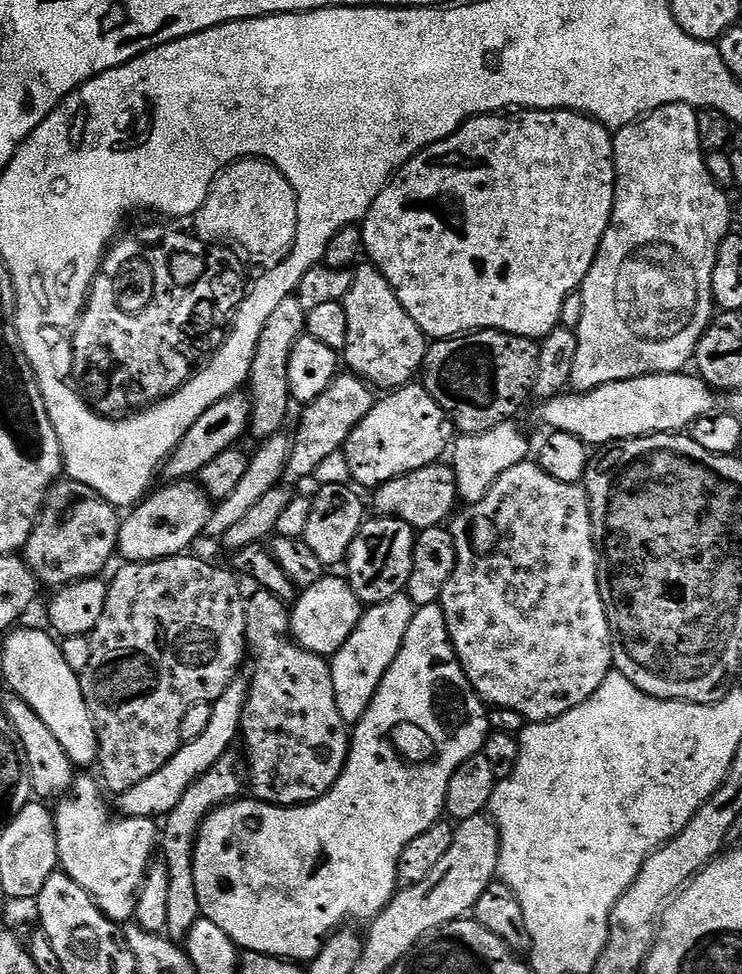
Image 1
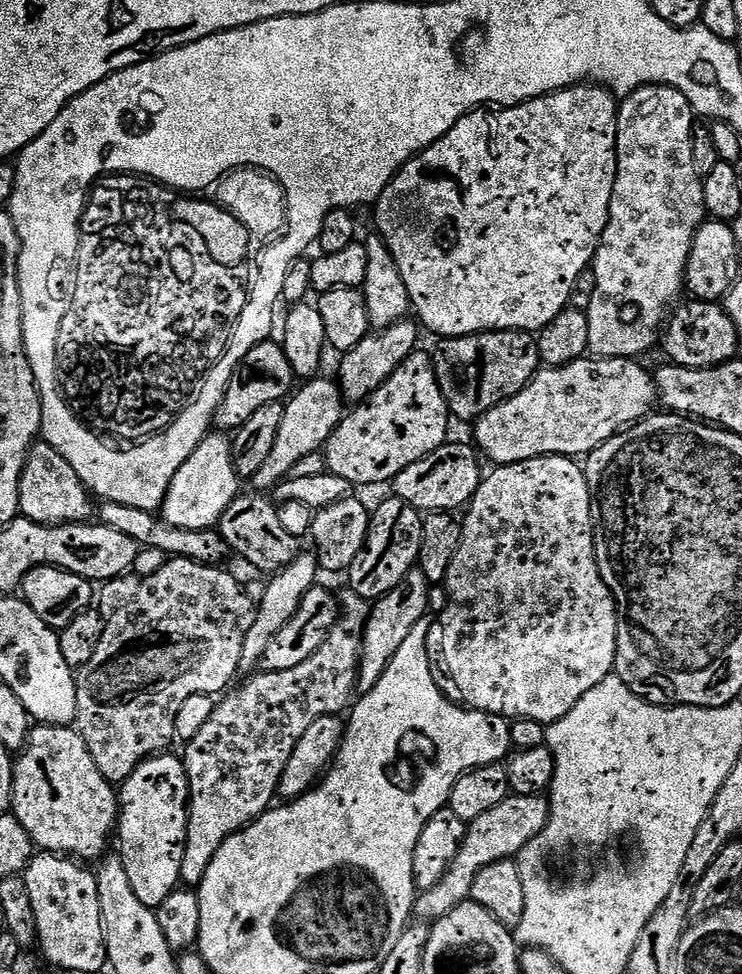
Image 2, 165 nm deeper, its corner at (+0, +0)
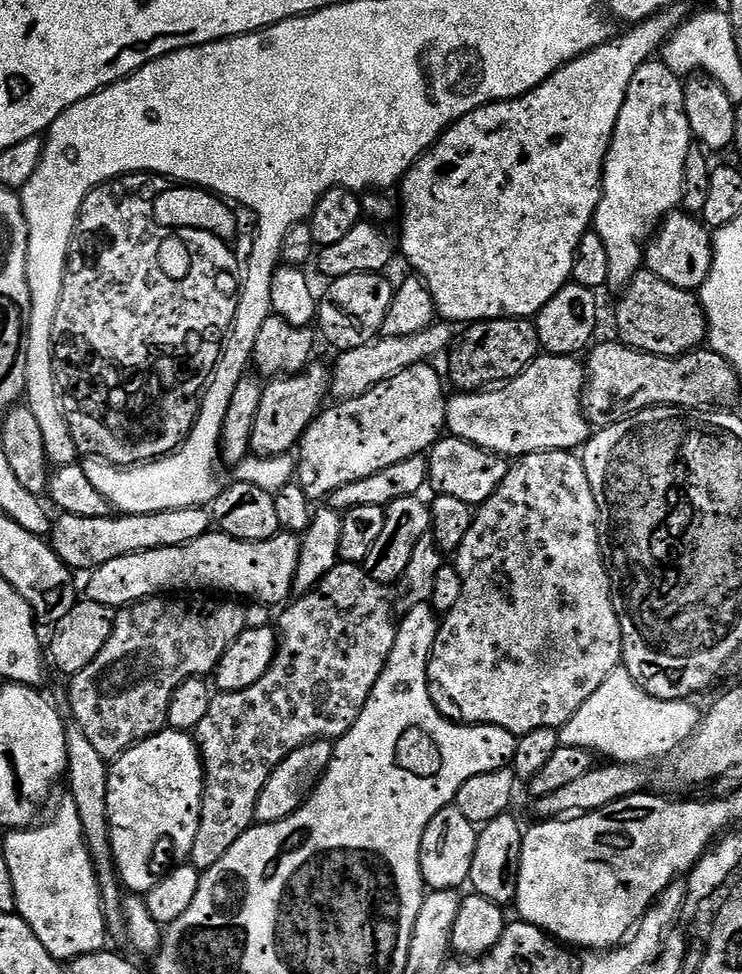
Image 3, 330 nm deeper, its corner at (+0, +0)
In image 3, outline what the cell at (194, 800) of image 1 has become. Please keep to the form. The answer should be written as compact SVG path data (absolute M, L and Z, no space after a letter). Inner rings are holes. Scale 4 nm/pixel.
M337 563L336 568L330 570L330 574L326 574L326 578L322 578L322 582L316 585L311 592L303 593L299 598L293 599L284 610L285 612L280 616L280 624L278 623L276 659L268 667L266 674L261 680L254 682L254 686L250 686L246 690L220 694L213 698L210 702L210 710L206 710L206 718L202 718L202 722L198 722L198 726L194 730L196 745L200 747L200 761L204 764L204 797L200 807L198 834L194 834L194 846L192 847L190 863L192 867L197 868L202 874L208 872L210 866L216 865L217 862L222 862L222 857L226 854L226 850L230 850L230 846L234 846L234 842L238 842L238 838L242 838L242 834L246 834L248 829L257 823L255 808L258 806L258 798L262 794L262 788L266 786L271 772L292 751L298 750L299 747L310 743L312 740L321 738L335 742L348 733L350 726L354 726L354 722L358 722L358 714L362 714L362 710L370 698L370 690L374 690L374 682L378 682L378 678L390 658L390 650L394 650L394 638L398 627L397 621L395 619L392 621L392 616L394 617L394 600L390 595L389 589L377 582L370 575L367 567L358 564Z

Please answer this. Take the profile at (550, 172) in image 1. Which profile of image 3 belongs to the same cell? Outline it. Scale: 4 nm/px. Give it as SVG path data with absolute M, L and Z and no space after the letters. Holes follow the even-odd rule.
M673 6L665 10L665 12L659 12L656 16L651 16L649 20L644 20L640 24L633 24L624 32L621 36L613 35L606 41L605 44L600 44L594 50L590 50L586 54L582 54L578 58L574 58L566 66L562 66L558 71L550 77L546 82L542 82L533 92L527 92L524 96L517 96L515 100L498 100L491 104L486 104L482 108L476 108L470 114L466 114L462 119L456 121L419 160L416 161L416 165L405 174L402 183L399 185L398 191L398 225L400 224L400 244L398 240L398 248L404 251L404 256L408 259L408 264L413 273L419 276L421 280L426 282L426 286L430 290L430 294L434 298L434 306L436 307L436 315L441 321L447 322L449 325L457 326L456 324L464 324L463 326L471 326L473 324L480 324L483 320L527 320L529 318L535 318L540 311L546 306L546 302L550 302L550 298L554 298L554 294L558 294L558 290L562 290L564 285L572 280L572 271L574 270L574 258L576 257L576 251L578 246L582 242L584 235L590 231L593 227L596 211L600 205L600 198L604 194L604 159L608 156L608 148L612 144L612 135L614 130L618 126L618 114L622 114L622 106L626 102L626 94L630 90L630 78L634 78L634 74L638 71L642 65L648 63L663 49L664 45L668 43L668 40L676 29L680 27L686 20L686 14L679 6Z

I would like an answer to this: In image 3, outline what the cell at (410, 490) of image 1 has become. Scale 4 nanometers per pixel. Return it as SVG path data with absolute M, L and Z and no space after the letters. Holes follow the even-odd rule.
M448 434L436 441L427 453L428 484L431 491L446 498L459 498L461 502L473 506L485 504L502 486L502 478L506 478L510 467L505 457L497 456L484 448L474 446L462 438Z

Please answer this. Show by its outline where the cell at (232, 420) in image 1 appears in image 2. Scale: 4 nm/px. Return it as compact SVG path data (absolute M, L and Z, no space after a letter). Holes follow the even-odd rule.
M271 339L254 346L254 350L250 350L250 354L242 358L226 386L214 417L215 427L224 434L235 433L242 426L246 426L248 419L257 410L262 410L262 406L287 401L294 388L292 380L294 381L294 373L284 353L283 343Z

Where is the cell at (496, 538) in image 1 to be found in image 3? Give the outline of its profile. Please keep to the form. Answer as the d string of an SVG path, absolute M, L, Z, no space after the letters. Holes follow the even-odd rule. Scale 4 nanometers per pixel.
M575 451L535 452L521 456L509 467L502 486L485 503L475 509L472 525L462 538L462 546L454 553L454 567L461 576L461 597L452 609L443 613L440 629L432 647L432 657L428 660L428 679L437 689L441 688L452 699L454 707L460 711L459 719L465 724L489 724L506 730L514 737L530 734L539 728L563 728L574 714L610 678L616 668L621 667L622 626L612 601L612 579L604 565L604 555L600 549L600 519L598 502L594 502L594 490L590 490L590 478L586 478L583 459Z

